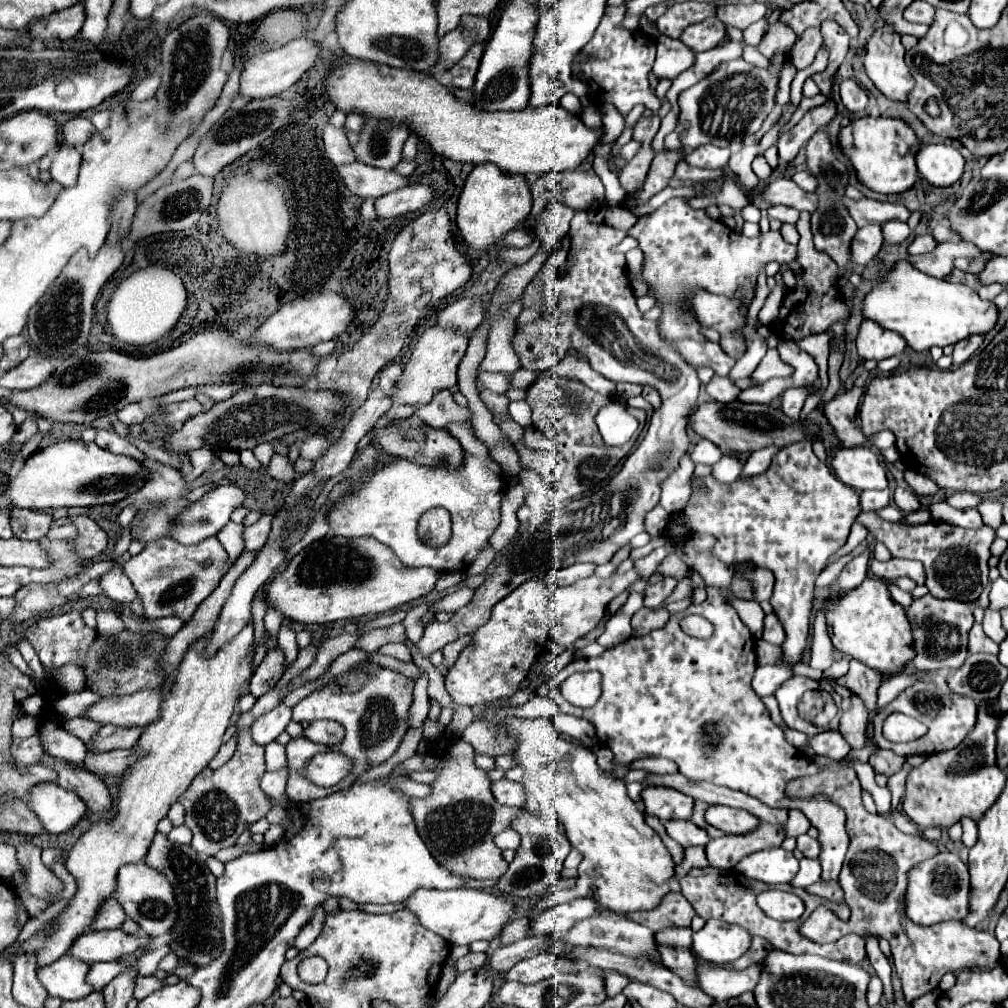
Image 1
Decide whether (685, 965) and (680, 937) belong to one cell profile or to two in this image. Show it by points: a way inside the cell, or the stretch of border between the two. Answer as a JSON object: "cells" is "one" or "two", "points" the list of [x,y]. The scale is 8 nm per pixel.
{"cells":"two","points":[[658,944],[665,944],[668,946],[680,948],[689,948],[690,950],[692,950]]}

